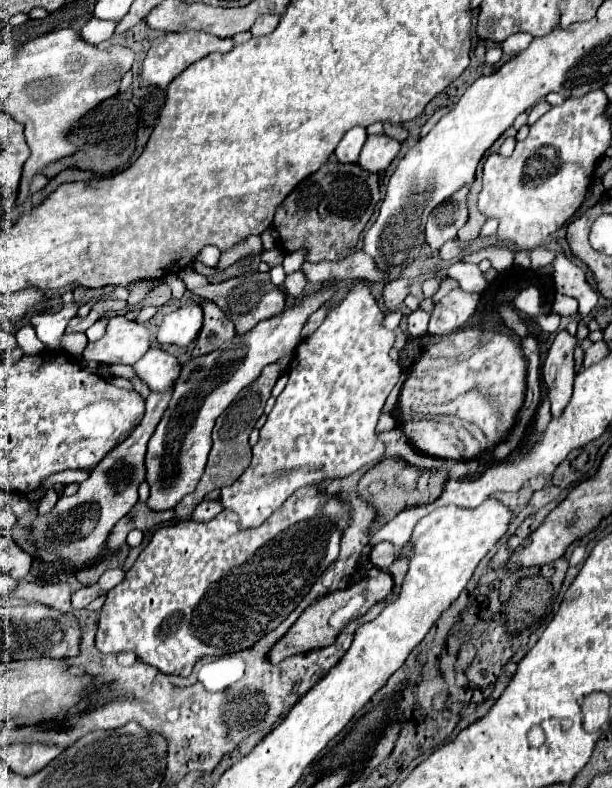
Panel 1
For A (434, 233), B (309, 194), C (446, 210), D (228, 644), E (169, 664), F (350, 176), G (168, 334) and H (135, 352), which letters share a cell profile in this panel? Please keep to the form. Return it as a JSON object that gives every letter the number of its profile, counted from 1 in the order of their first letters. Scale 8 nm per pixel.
{"A":1,"B":2,"C":1,"D":3,"E":3,"F":2,"G":4,"H":5}

